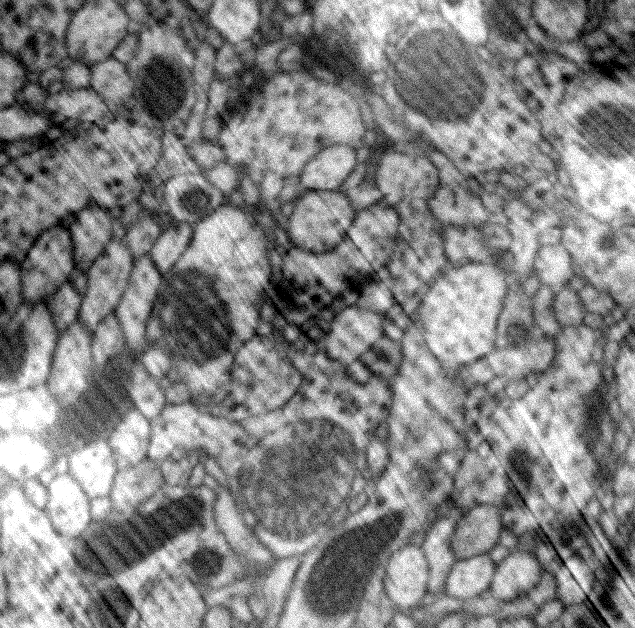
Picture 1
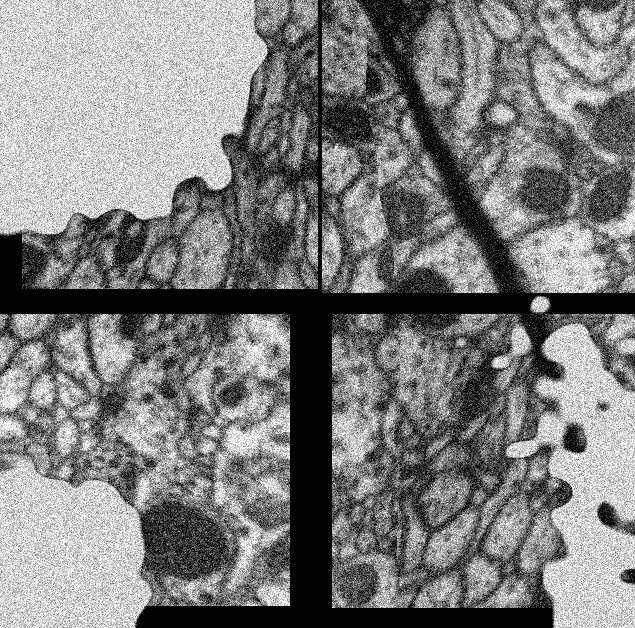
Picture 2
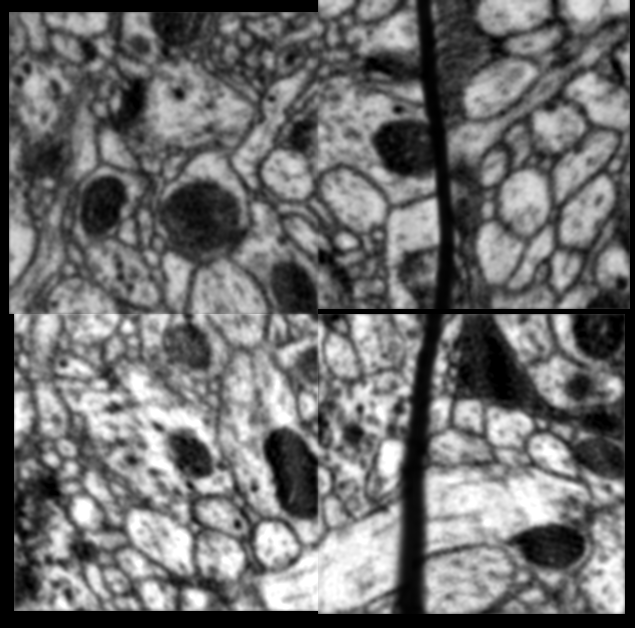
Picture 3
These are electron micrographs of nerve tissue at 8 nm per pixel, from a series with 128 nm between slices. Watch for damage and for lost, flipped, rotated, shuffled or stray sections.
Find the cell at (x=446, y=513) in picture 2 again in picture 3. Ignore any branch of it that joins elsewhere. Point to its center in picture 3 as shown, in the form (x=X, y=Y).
(x=221, y=514)

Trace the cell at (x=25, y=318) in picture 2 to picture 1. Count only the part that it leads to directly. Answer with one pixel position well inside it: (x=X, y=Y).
(x=92, y=229)

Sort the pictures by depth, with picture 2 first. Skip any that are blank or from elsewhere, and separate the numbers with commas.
2, 1, 3

